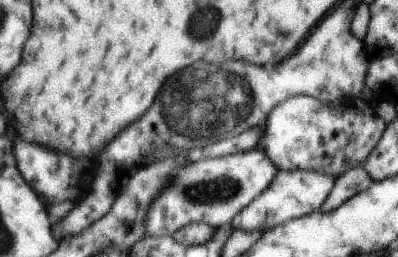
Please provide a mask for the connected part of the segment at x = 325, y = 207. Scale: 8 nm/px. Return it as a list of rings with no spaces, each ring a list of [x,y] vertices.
[[[358,167],[349,170],[345,175],[338,178],[330,196],[321,206],[320,211],[329,213],[330,211],[339,209],[351,198],[368,190],[373,182],[371,174],[365,168]]]

